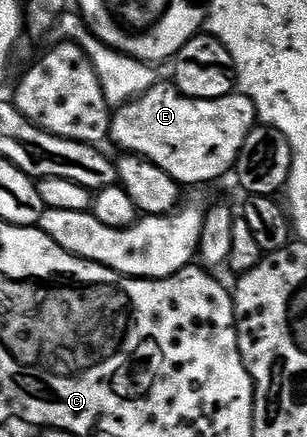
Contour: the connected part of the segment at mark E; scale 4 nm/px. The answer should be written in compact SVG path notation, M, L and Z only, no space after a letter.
M164 81L131 99L118 108L111 117L110 142L115 142L120 152L129 155L140 155L157 165L157 169L165 169L169 177L176 179L184 188L195 187L198 183L211 183L223 174L230 172L235 166L241 145L245 145L245 137L257 126L257 116L253 101L242 93L232 93L216 99L191 99L182 95L170 82Z

